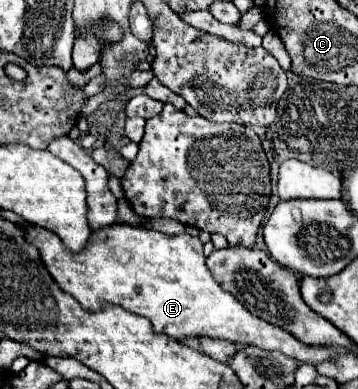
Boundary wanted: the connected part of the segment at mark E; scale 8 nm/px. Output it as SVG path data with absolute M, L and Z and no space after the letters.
M110 225L92 233L90 243L80 253L70 253L52 231L40 227L26 229L26 239L42 249L42 261L60 283L62 291L70 293L88 311L98 311L102 303L108 301L148 317L154 331L166 333L172 339L206 335L232 343L256 345L264 351L280 351L298 363L320 363L338 357L338 347L306 345L286 329L250 315L232 293L218 287L206 267L202 241L188 233L164 235L154 229Z

